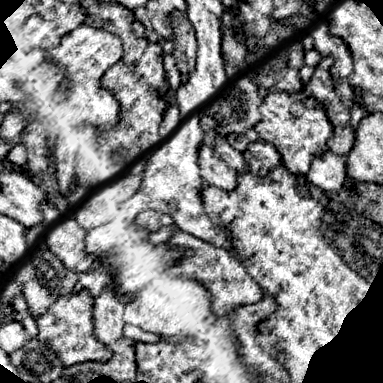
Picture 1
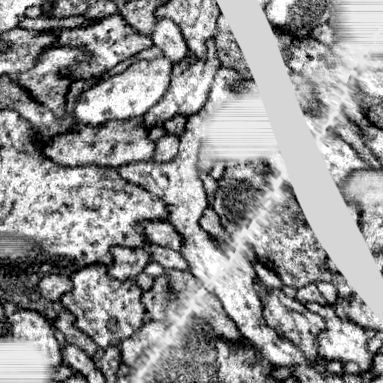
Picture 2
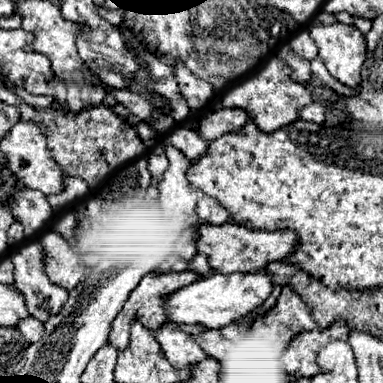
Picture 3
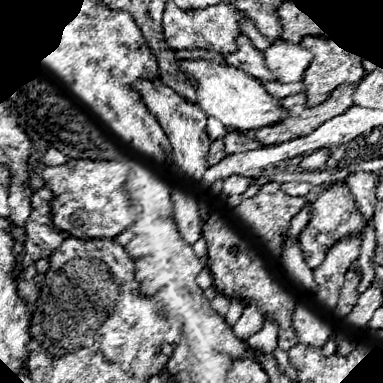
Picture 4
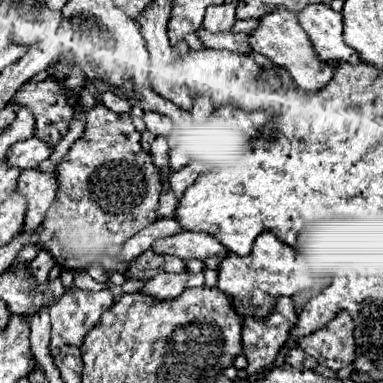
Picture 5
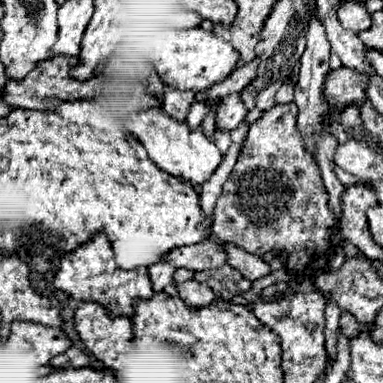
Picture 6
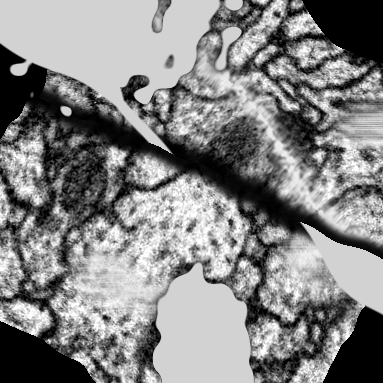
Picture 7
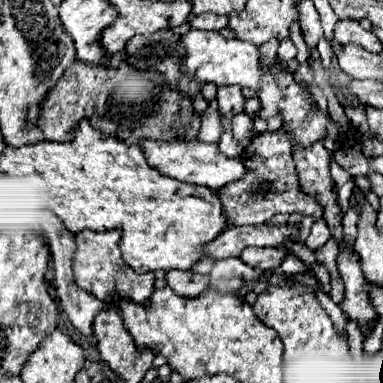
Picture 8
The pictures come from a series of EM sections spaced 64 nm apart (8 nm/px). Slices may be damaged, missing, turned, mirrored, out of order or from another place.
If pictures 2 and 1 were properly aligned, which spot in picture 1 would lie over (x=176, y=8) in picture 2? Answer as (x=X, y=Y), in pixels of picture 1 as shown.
(x=82, y=352)

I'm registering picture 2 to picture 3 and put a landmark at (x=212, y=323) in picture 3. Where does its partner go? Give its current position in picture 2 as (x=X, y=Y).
(x=140, y=63)

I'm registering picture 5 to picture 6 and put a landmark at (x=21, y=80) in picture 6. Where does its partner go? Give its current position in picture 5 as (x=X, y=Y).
(x=377, y=87)

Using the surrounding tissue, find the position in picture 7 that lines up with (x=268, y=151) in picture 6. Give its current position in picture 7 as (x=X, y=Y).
(x=196, y=131)

